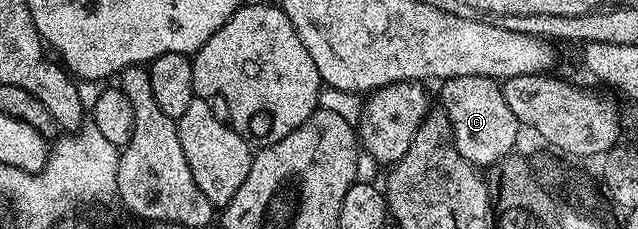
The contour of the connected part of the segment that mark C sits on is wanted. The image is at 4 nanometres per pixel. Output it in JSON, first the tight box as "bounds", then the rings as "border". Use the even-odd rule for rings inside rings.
{"bounds":[439,78,522,168],"border":[[[445,78],[439,83],[439,105],[446,112],[452,125],[452,140],[456,143],[458,152],[467,162],[477,168],[495,167],[505,157],[517,149],[516,137],[522,133],[519,120],[510,112],[510,104],[506,104],[501,83],[495,78]]]}

